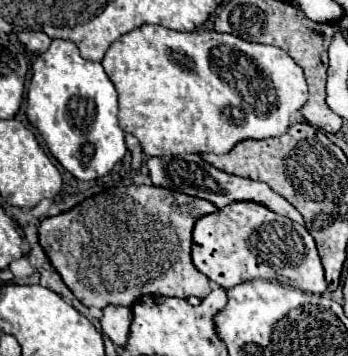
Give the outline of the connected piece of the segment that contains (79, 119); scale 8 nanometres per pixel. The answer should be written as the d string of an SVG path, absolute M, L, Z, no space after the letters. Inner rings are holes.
M53 40L49 50L37 56L33 62L33 76L27 90L27 112L21 116L37 126L43 134L51 154L79 180L93 180L113 170L113 166L125 156L125 132L119 128L117 120L117 92L109 76L99 62L89 62L81 56L79 48L69 40Z

